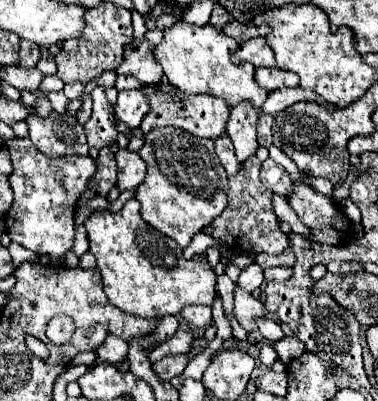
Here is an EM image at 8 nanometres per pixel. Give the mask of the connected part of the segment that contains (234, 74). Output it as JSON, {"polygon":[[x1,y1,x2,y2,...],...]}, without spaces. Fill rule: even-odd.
{"polygon":[[178,20,176,26,164,30,164,40,156,46,154,56,156,62,164,68,164,76,174,88,186,94,210,94,224,98,230,108,240,102,252,102,254,108,260,110,268,92,256,84,255,67,251,63,243,62,236,66,232,62,236,46,236,40,214,30,210,24,196,28,192,24,186,24,184,20]]}

